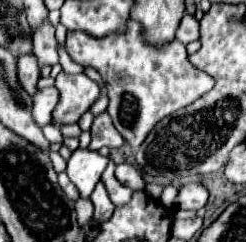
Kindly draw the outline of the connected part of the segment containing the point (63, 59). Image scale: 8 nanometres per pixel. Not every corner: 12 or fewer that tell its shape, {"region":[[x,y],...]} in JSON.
{"region":[[58,45],[59,63],[68,74],[82,74],[84,68],[72,61]]}

